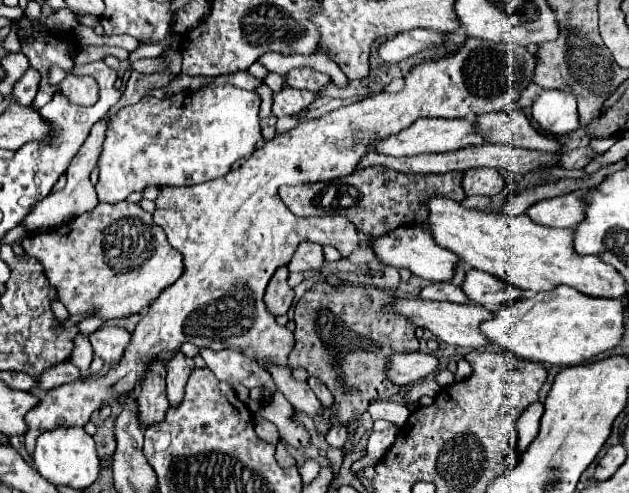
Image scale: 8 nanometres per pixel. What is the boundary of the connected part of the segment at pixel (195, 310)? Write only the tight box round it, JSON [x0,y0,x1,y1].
[25,38,535,454]

